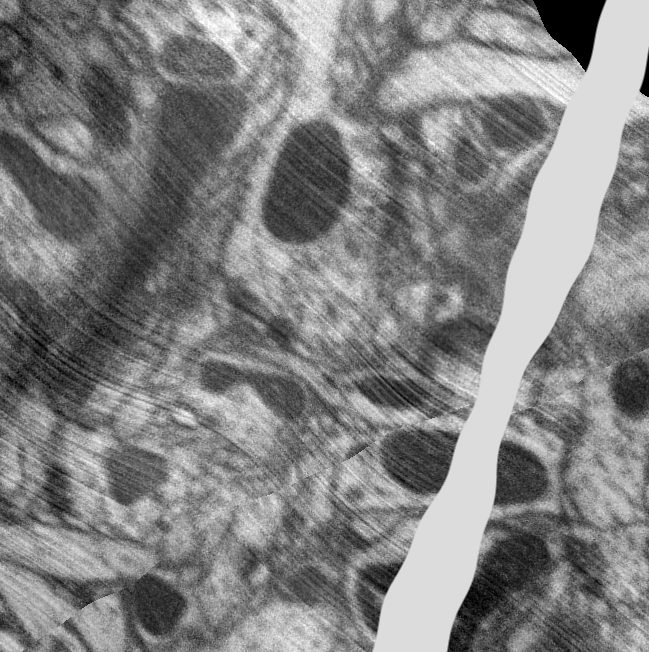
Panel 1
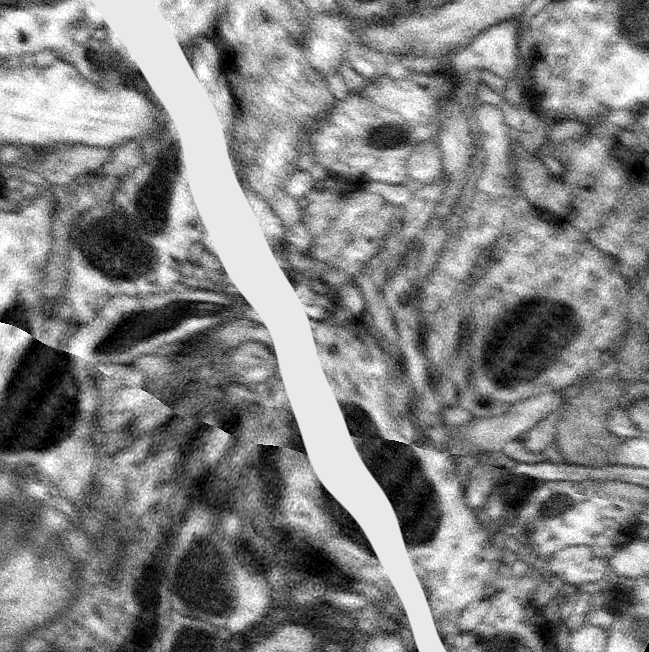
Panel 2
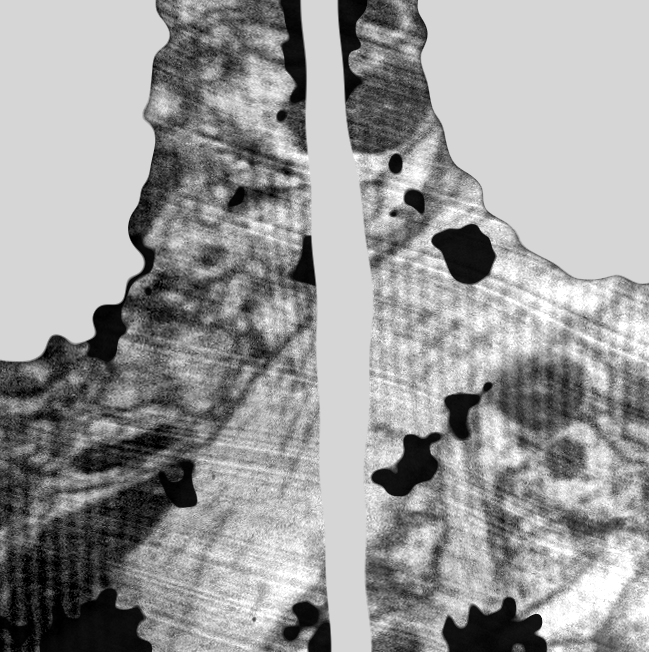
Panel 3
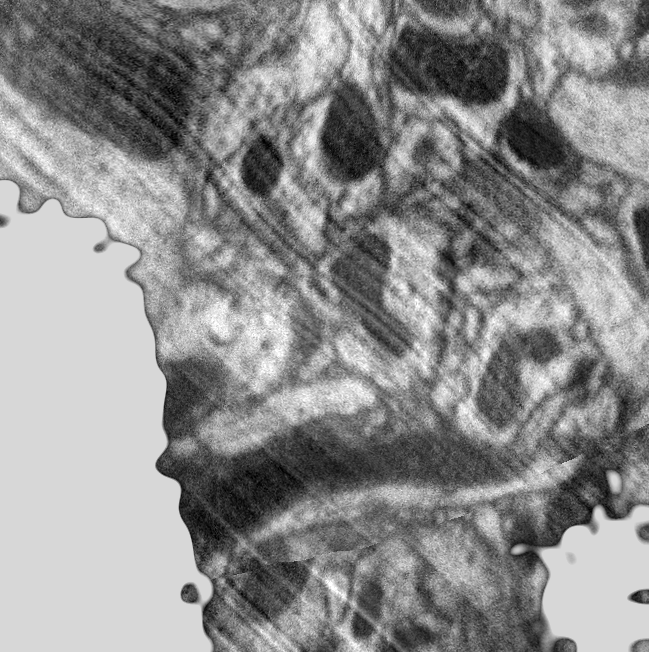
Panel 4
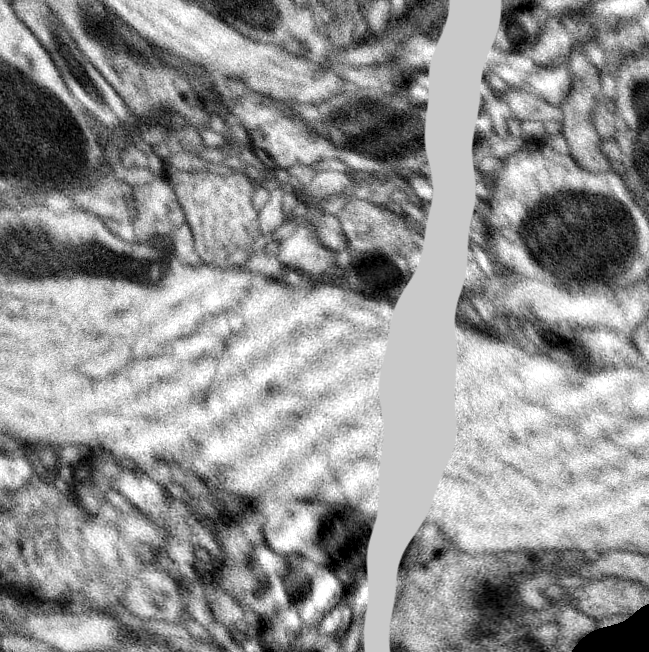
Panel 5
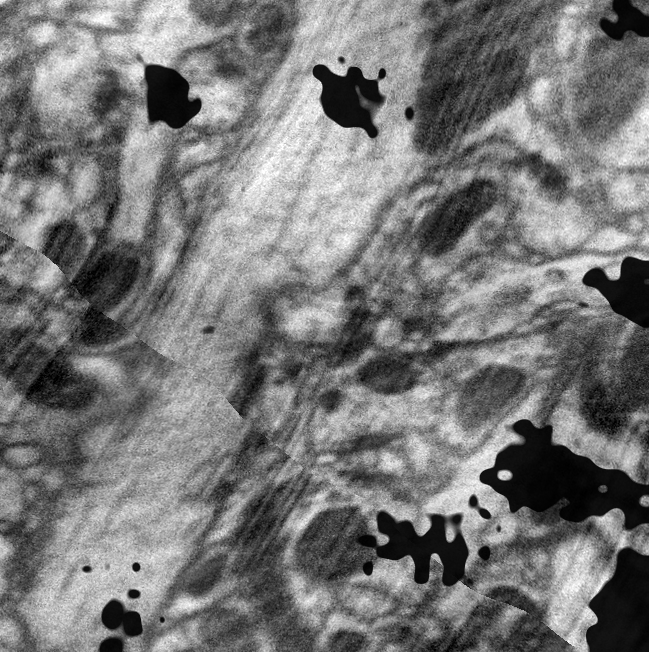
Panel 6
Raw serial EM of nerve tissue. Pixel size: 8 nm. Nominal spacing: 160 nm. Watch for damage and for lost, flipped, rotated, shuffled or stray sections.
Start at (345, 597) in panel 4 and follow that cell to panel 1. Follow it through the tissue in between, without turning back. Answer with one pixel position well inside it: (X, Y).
(73, 133)

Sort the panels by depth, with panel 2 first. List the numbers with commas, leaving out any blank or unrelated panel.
2, 1, 4, 6, 3, 5

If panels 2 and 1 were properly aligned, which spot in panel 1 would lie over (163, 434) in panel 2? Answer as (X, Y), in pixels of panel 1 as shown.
(468, 306)

